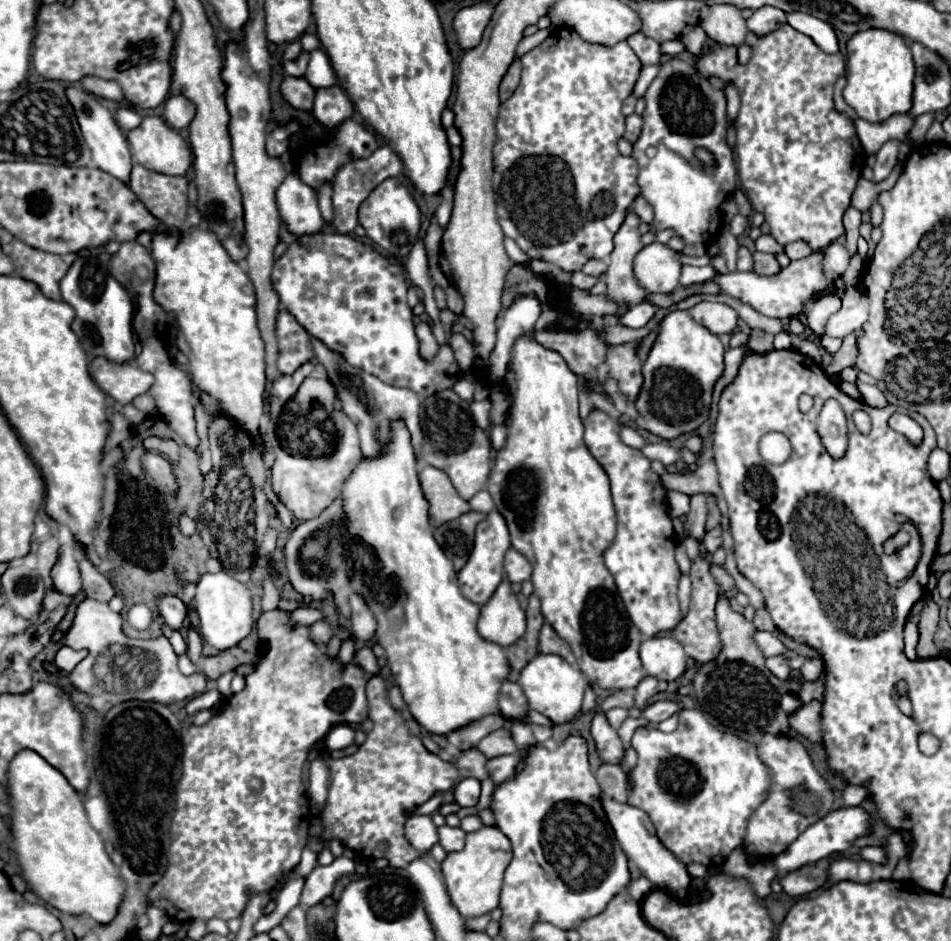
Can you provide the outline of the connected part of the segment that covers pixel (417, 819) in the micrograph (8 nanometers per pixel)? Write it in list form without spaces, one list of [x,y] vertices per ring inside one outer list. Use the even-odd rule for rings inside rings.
[[[419,814],[409,816],[409,820],[405,822],[405,838],[419,852],[429,852],[429,848],[439,842],[437,826],[433,824],[431,816],[419,816]]]

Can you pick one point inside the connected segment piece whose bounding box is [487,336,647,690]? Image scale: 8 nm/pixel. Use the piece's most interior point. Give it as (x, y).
(554, 496)

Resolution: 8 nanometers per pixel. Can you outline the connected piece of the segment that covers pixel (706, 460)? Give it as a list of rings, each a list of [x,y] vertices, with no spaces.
[[[713,432],[709,434],[709,440],[705,442],[703,450],[701,450],[701,456],[699,456],[699,470],[695,472],[687,472],[687,474],[669,474],[665,472],[661,476],[661,482],[667,490],[677,490],[677,492],[683,492],[687,496],[691,494],[713,494],[717,496],[719,500],[719,506],[723,508],[725,506],[725,532],[729,532],[729,520],[727,520],[727,502],[723,500],[723,494],[721,494],[721,486],[719,486],[719,474],[717,474],[717,466],[715,466],[715,458],[713,458],[713,444],[711,444],[711,436]]]

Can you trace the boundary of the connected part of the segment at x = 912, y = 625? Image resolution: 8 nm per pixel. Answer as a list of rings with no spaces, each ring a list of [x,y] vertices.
[[[907,622],[907,626],[905,626],[905,656],[909,660],[917,658],[915,646],[917,646],[917,622]]]

